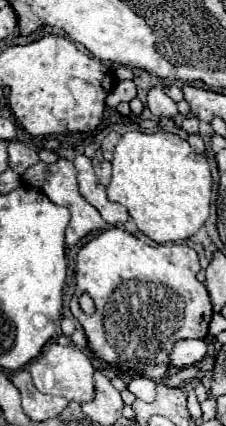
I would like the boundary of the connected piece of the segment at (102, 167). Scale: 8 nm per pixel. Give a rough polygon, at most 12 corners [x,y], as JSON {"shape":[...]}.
{"shape":[[108,161],[96,165],[96,177],[104,187],[110,183],[112,165]]}

